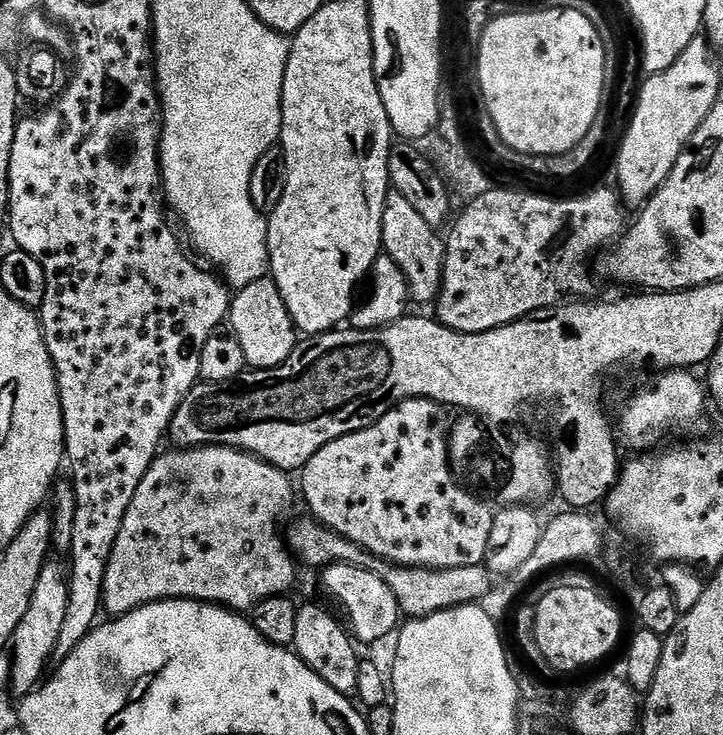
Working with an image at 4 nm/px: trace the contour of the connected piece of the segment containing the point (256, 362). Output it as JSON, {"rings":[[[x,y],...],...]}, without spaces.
{"rings":[[[271,278],[258,282],[250,282],[250,286],[239,289],[230,300],[230,328],[231,335],[242,346],[245,365],[249,369],[273,368],[296,349],[298,343],[298,329],[290,318],[282,296],[278,294],[278,286]]]}

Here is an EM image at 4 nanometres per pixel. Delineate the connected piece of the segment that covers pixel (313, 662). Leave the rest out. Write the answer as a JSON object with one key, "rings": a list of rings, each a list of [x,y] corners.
{"rings":[[[301,603],[298,607],[298,622],[294,625],[292,648],[296,655],[306,662],[306,666],[310,666],[310,670],[314,670],[318,678],[322,678],[322,682],[334,686],[334,690],[338,690],[342,695],[351,697],[358,686],[361,657],[356,656],[357,645],[347,627],[337,620],[316,604]]]}

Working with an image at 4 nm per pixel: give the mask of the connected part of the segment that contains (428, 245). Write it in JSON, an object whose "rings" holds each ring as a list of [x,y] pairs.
{"rings":[[[389,191],[386,198],[386,206],[382,214],[382,245],[383,251],[394,262],[398,262],[398,270],[408,283],[408,295],[413,301],[420,304],[431,305],[440,292],[440,279],[444,269],[444,245],[445,241],[437,229],[430,227],[426,218],[402,198],[398,191]]]}

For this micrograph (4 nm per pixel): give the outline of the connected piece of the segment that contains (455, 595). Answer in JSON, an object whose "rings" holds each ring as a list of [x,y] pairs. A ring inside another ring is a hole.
{"rings":[[[307,519],[298,521],[286,534],[287,547],[301,565],[306,564],[317,570],[322,570],[332,564],[350,564],[369,569],[371,573],[382,578],[390,590],[394,591],[401,613],[409,619],[426,617],[444,609],[456,608],[458,605],[483,601],[495,588],[495,575],[489,571],[487,565],[475,564],[474,566],[455,567],[451,570],[402,567],[370,555],[364,548],[330,531],[319,521]]]}

